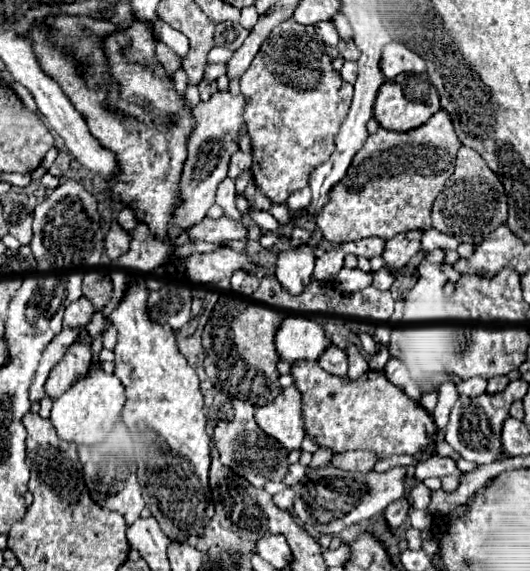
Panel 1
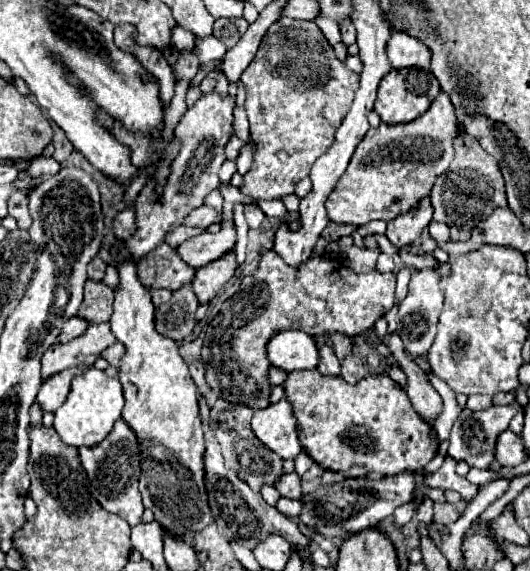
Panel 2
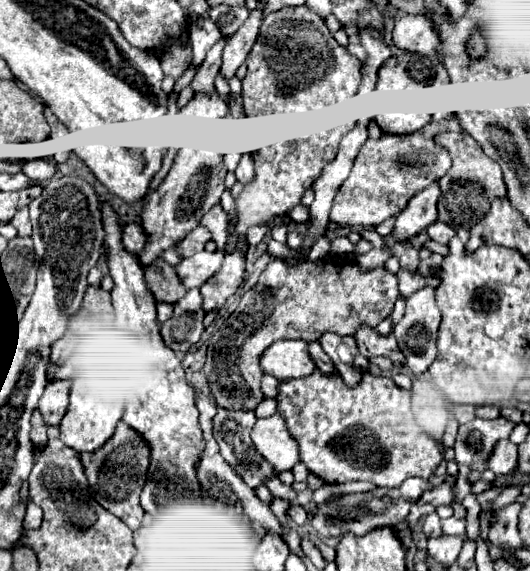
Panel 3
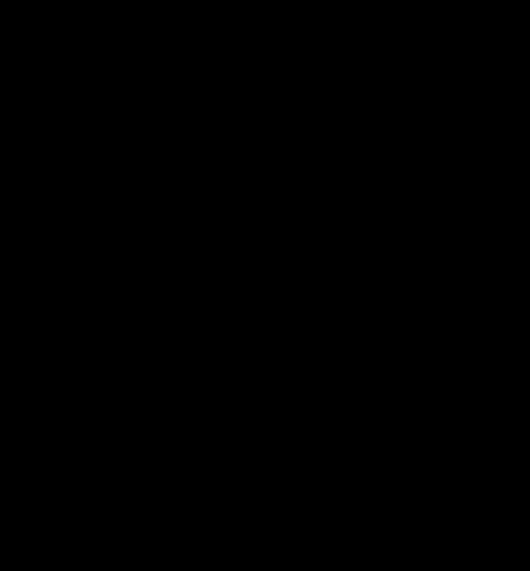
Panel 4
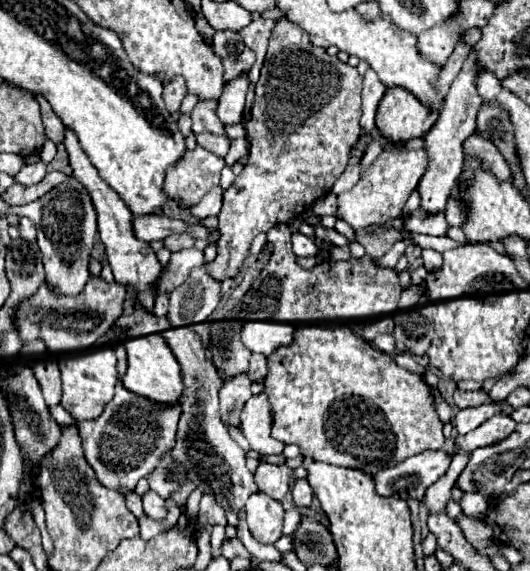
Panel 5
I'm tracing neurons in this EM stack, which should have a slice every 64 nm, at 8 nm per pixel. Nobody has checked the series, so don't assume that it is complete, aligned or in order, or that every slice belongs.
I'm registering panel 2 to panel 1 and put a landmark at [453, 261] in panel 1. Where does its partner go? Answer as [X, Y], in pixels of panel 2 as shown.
[453, 248]

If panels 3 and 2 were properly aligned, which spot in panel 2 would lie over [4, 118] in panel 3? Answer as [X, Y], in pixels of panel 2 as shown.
[5, 123]

